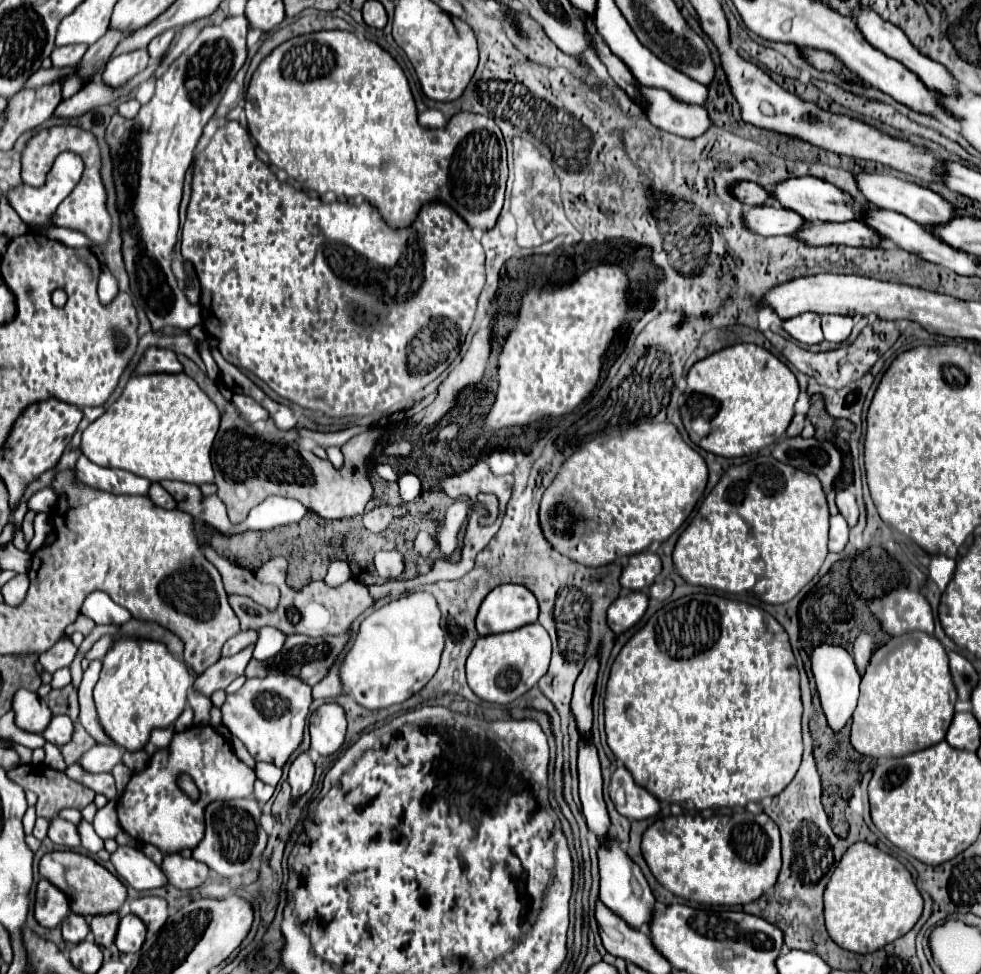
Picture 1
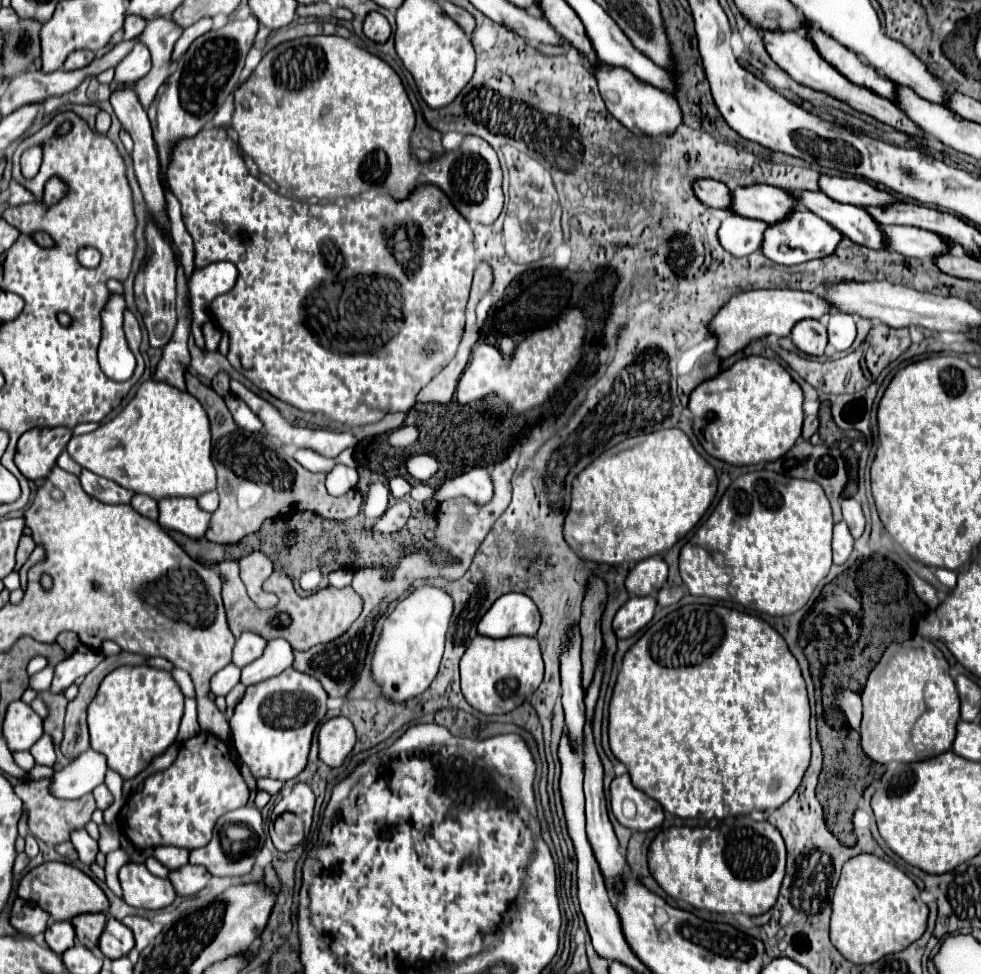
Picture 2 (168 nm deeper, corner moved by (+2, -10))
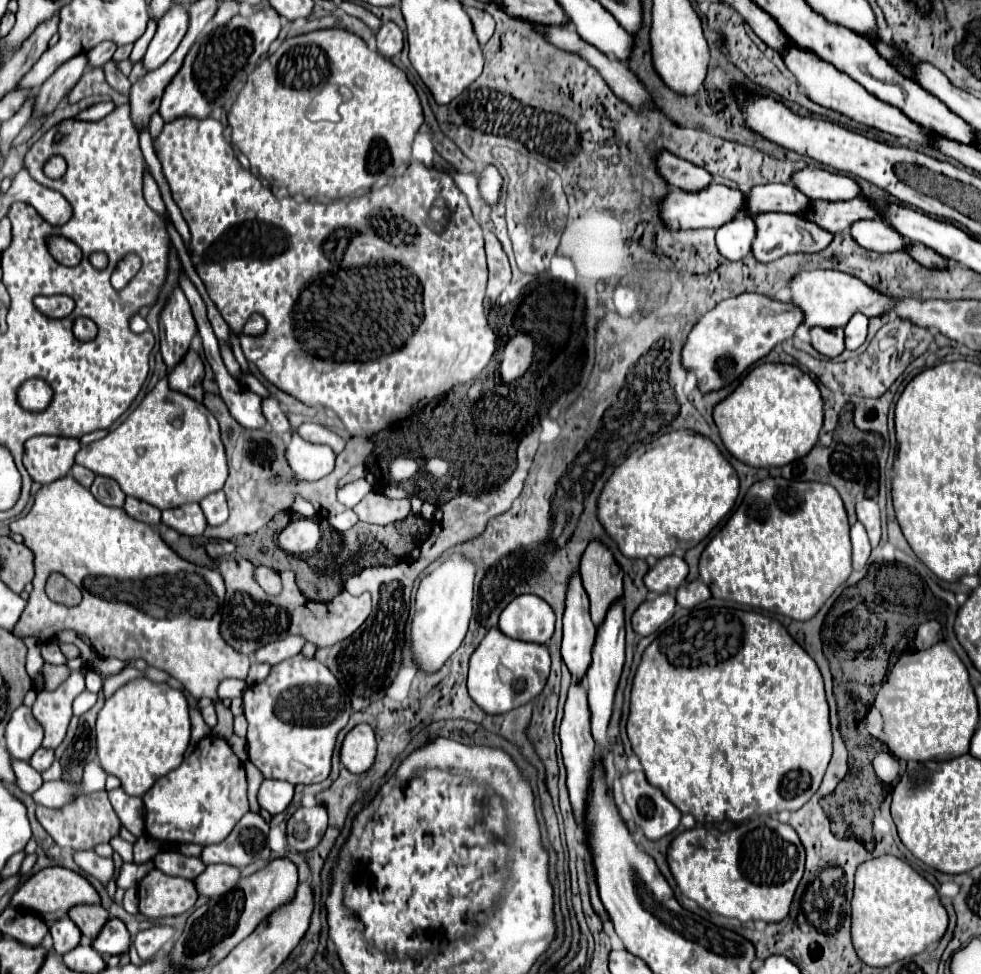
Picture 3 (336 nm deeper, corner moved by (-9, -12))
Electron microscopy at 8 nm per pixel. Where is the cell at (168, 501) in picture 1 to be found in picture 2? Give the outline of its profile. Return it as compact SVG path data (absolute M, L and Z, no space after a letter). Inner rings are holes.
M134 495L132 501L130 501L130 505L132 505L132 509L136 509L140 515L144 515L144 517L148 517L148 519L152 519L152 521L158 519L158 503L156 503L152 497L148 497L148 495Z

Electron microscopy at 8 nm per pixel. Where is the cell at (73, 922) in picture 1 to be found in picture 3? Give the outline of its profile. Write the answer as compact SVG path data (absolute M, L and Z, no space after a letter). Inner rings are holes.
M65 917L59 923L51 925L51 937L53 937L53 949L57 955L65 955L71 949L75 949L81 941L81 931L77 929L77 925Z

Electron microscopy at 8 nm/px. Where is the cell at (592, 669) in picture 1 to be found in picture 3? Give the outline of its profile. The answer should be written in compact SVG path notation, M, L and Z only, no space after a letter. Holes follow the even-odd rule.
M599 541L591 543L583 553L581 581L591 601L591 619L595 627L601 627L609 607L623 597L623 571Z

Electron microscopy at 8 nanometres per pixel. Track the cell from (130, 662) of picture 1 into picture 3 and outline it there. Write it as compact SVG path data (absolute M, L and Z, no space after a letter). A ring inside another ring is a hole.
M137 677L119 687L97 717L97 755L109 775L121 779L131 795L143 795L155 779L179 767L191 737L189 705L179 689Z

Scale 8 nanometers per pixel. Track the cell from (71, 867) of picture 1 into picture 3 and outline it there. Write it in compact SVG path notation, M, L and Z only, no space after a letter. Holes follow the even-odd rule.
M47 867L47 869L41 869L39 873L31 875L19 887L19 891L11 899L11 905L19 907L19 911L35 911L35 913L39 913L41 919L45 919L47 925L51 925L51 923L67 917L69 909L73 909L77 905L101 905L101 897L95 891L95 887L79 873L65 869L65 867Z

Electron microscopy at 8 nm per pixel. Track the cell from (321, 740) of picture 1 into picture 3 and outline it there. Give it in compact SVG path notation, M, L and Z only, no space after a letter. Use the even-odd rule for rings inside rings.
M355 725L343 739L339 759L351 773L363 773L375 759L375 733L369 725Z

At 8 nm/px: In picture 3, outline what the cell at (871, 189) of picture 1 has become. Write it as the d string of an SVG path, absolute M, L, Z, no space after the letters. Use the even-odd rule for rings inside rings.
M805 167L793 175L793 185L807 197L821 201L851 201L861 195L861 187L847 175L829 173L819 167Z

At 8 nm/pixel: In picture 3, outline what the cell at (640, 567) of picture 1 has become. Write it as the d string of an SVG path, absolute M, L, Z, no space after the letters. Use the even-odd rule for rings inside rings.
M669 555L659 559L645 575L645 587L655 593L671 593L675 595L677 587L685 581L687 577L687 563L677 557Z

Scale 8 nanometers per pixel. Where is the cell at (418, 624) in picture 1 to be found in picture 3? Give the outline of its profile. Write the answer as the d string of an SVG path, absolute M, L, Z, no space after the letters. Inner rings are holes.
M451 555L439 569L421 579L415 597L415 617L411 621L411 657L419 671L437 673L465 639L473 613L473 563L461 555Z

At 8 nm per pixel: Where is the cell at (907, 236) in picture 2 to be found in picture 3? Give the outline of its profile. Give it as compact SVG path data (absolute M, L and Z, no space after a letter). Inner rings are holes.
M879 219L855 223L851 227L851 235L861 247L875 253L897 253L909 247L909 241L903 235L899 235L899 231L895 231L891 225Z

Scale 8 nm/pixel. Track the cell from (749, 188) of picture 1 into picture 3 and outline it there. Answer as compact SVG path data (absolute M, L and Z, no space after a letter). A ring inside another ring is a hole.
M667 151L659 155L657 163L659 163L659 173L669 181L669 185L679 187L683 191L693 191L693 193L701 191L703 187L709 187L713 179L705 169L689 161L683 161Z

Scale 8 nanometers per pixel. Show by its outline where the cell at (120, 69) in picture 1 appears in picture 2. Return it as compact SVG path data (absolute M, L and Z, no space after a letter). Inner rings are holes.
M136 45L136 49L132 49L132 53L128 53L128 57L124 57L124 61L120 61L120 65L116 65L116 75L114 75L114 83L122 85L122 83L132 83L138 81L140 77L144 77L150 71L150 51L146 45Z

